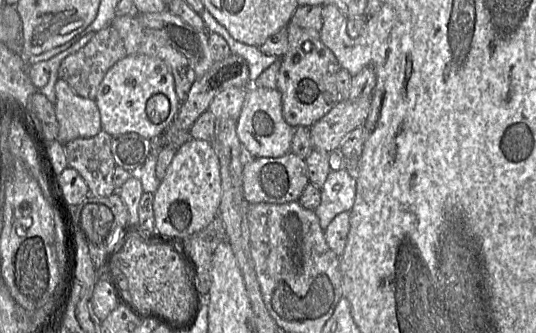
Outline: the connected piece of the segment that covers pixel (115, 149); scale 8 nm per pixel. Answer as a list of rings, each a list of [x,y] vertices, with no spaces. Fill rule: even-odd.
[[[135,132],[112,136],[111,152],[116,166],[132,172],[145,162],[150,152],[150,139]]]

